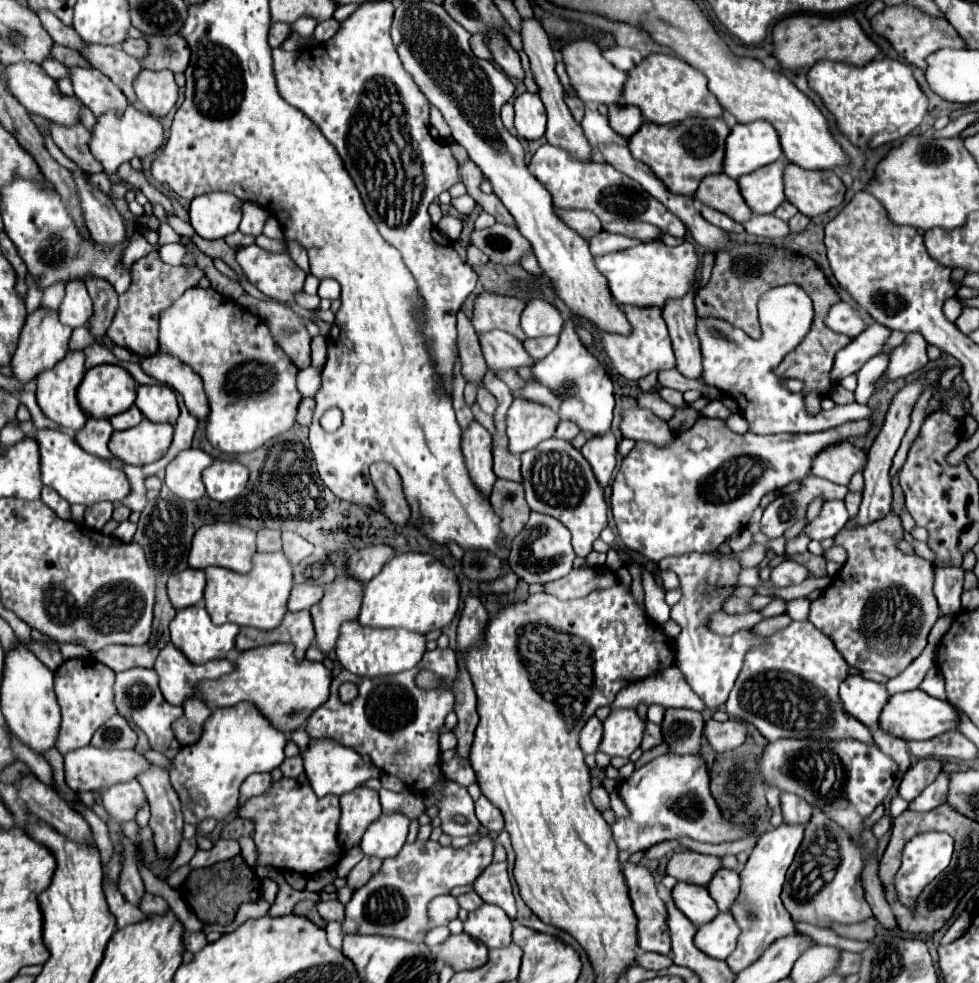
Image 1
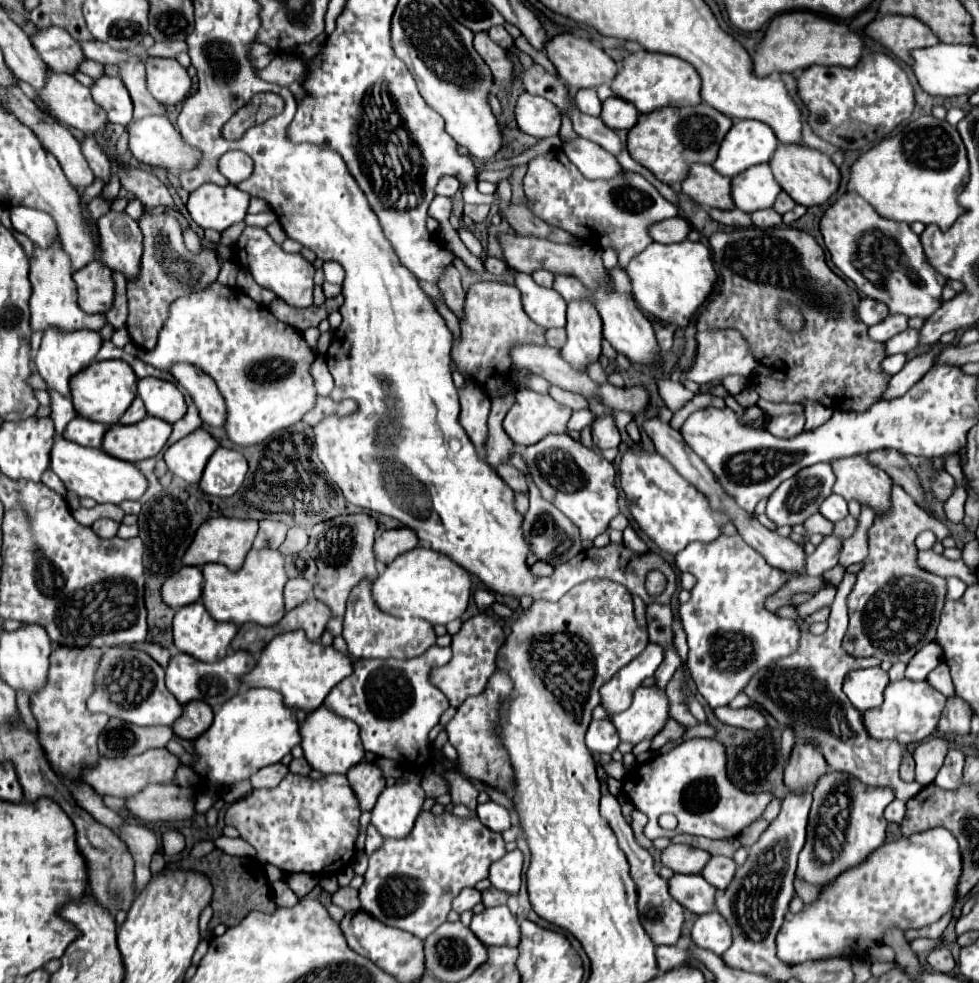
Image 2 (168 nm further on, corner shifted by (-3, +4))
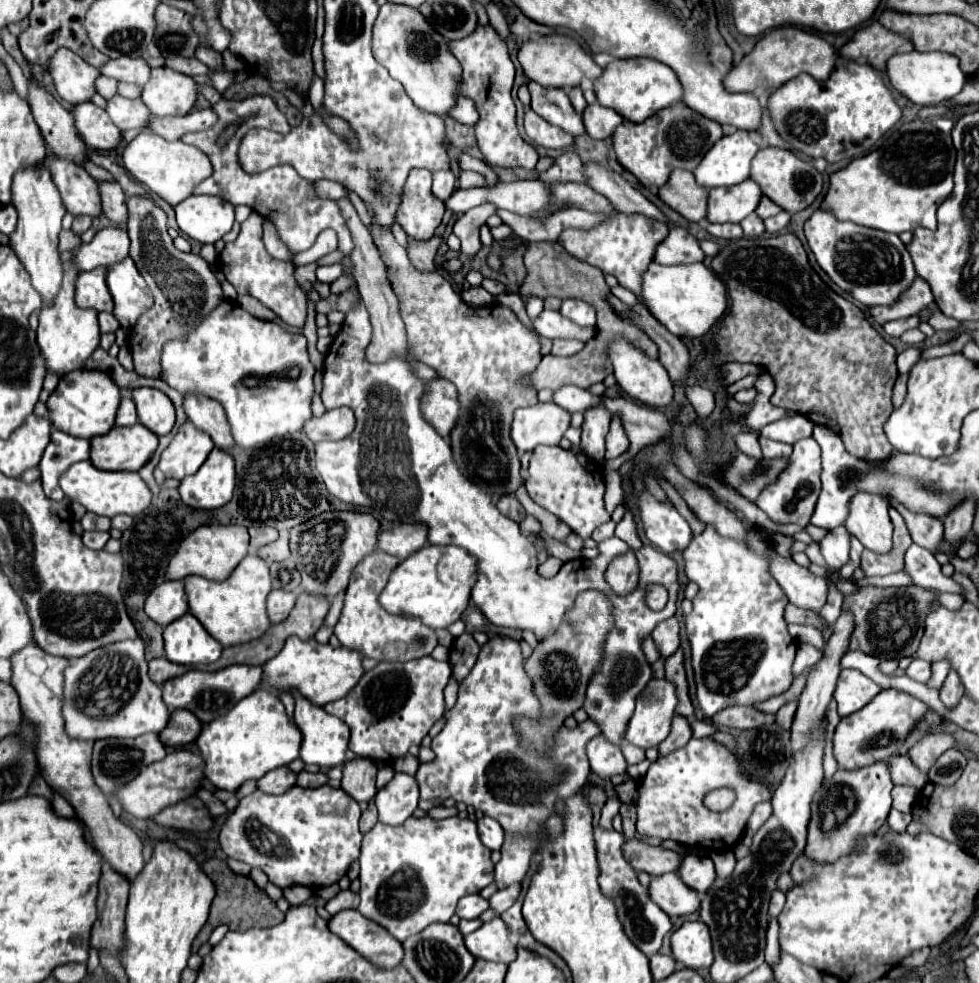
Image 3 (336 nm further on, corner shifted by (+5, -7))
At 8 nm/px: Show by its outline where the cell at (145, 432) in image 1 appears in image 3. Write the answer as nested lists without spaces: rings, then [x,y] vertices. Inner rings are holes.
[[[133,424],[127,428],[111,428],[103,436],[91,438],[91,464],[99,470],[139,470],[157,450],[157,436],[143,424]]]

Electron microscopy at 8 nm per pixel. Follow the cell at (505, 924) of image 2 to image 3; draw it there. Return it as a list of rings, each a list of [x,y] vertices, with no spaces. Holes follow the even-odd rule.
[[[499,916],[465,936],[465,946],[475,958],[503,964],[515,960],[515,946],[511,944],[509,930]]]

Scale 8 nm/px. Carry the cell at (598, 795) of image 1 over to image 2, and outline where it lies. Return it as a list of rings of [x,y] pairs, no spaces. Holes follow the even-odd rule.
[[[603,795],[601,797],[601,815],[603,819],[609,823],[609,827],[613,829],[617,841],[619,841],[619,849],[625,853],[629,867],[631,867],[631,877],[637,885],[637,907],[639,907],[639,919],[643,929],[647,931],[647,935],[653,939],[655,945],[675,945],[679,935],[681,935],[681,925],[683,925],[683,907],[673,901],[673,897],[669,895],[667,889],[667,881],[661,879],[657,875],[657,871],[653,869],[653,857],[647,849],[643,849],[635,835],[631,825],[625,821],[625,817],[621,815],[621,805],[617,803],[617,799],[613,795]]]

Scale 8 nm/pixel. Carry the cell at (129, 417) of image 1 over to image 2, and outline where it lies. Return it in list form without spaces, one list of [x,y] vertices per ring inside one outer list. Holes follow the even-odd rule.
[[[135,397],[135,401],[131,403],[131,407],[129,407],[129,409],[123,413],[123,417],[119,419],[119,423],[123,423],[123,425],[133,425],[133,423],[141,421],[143,417],[147,417],[145,405],[143,405],[143,401],[141,401],[139,397]]]

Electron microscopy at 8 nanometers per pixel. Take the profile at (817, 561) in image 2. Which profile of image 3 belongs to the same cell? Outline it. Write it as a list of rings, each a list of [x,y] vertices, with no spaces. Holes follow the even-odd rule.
[[[839,526],[835,530],[829,530],[827,536],[821,542],[821,554],[825,560],[825,570],[837,572],[841,570],[849,560],[849,532],[845,526]]]

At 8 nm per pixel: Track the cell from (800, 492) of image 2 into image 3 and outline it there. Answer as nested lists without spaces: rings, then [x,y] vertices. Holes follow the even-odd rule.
[[[803,438],[793,444],[791,466],[779,476],[775,484],[769,484],[757,498],[757,506],[775,522],[775,524],[797,524],[805,528],[813,516],[817,498],[821,492],[821,448],[813,438]]]

